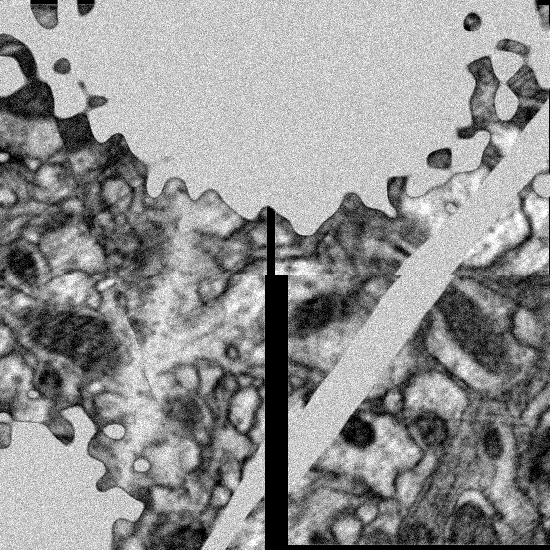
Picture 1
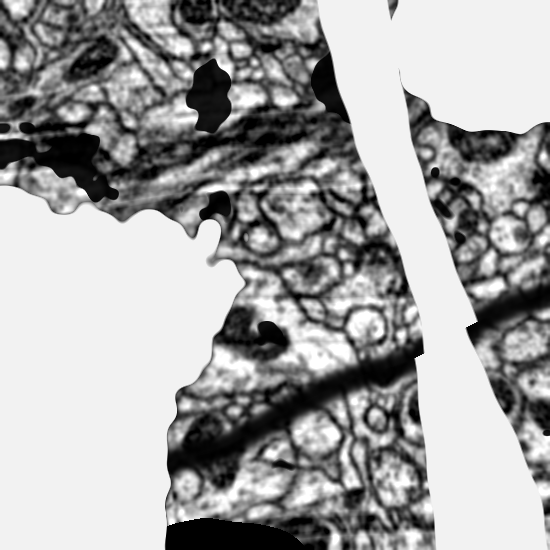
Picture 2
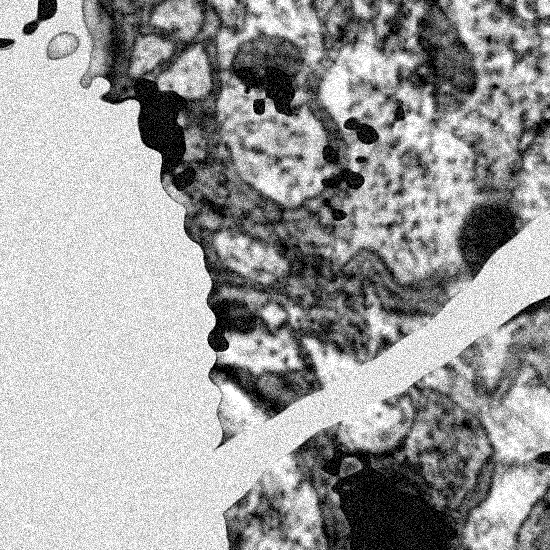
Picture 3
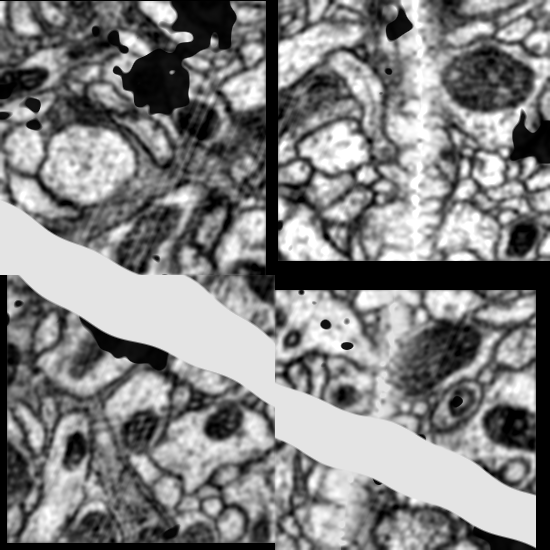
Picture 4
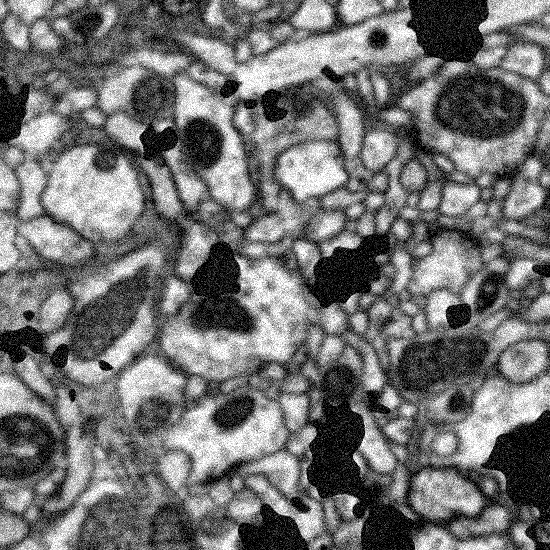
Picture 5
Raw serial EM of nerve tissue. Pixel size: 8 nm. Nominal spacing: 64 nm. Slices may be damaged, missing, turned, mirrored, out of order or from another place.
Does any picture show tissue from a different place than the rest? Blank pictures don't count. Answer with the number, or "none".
3

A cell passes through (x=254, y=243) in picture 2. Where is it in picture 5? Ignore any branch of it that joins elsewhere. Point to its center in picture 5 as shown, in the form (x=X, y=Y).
(x=270, y=228)

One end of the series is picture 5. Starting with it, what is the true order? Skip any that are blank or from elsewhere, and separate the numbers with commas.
5, 1, 4, 2

